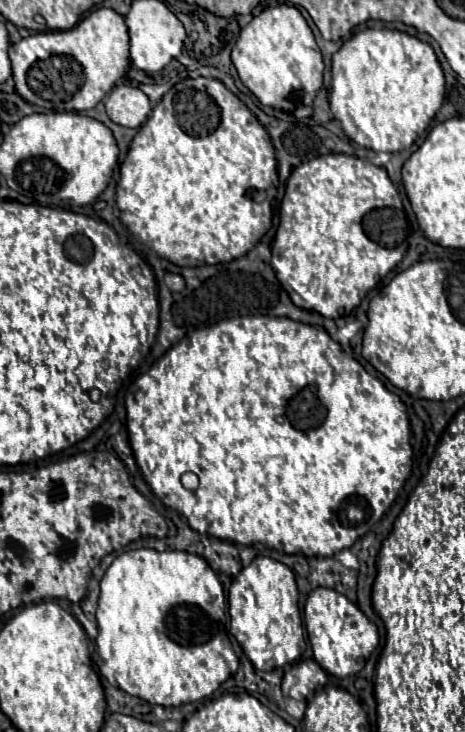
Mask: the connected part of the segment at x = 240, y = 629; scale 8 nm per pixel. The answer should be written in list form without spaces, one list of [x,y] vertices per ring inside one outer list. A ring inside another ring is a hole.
[[[258,555],[236,575],[228,591],[228,613],[230,633],[236,637],[252,665],[260,671],[272,671],[292,663],[300,659],[306,648],[294,573],[288,565],[272,557]]]

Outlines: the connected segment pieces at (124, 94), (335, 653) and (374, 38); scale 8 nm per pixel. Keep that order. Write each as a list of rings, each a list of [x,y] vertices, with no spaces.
[[[116,85],[104,99],[108,117],[124,127],[140,127],[148,119],[152,105],[150,99],[136,87]]]
[[[318,587],[308,595],[304,607],[304,625],[312,645],[314,659],[318,661],[318,665],[322,665],[322,669],[326,669],[330,675],[338,679],[362,671],[366,659],[378,645],[376,625],[370,623],[368,617],[352,601],[348,601],[334,589]]]
[[[364,29],[352,35],[332,55],[332,87],[330,87],[330,109],[334,119],[342,123],[344,133],[358,145],[372,151],[396,153],[408,149],[432,123],[436,111],[444,102],[444,73],[434,49],[396,29]]]

